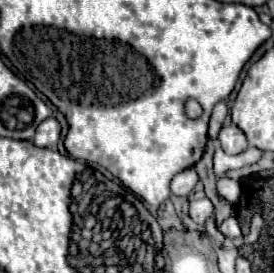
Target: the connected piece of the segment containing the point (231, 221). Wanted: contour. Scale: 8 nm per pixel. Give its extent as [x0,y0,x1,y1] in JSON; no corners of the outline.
[219,217,241,239]

